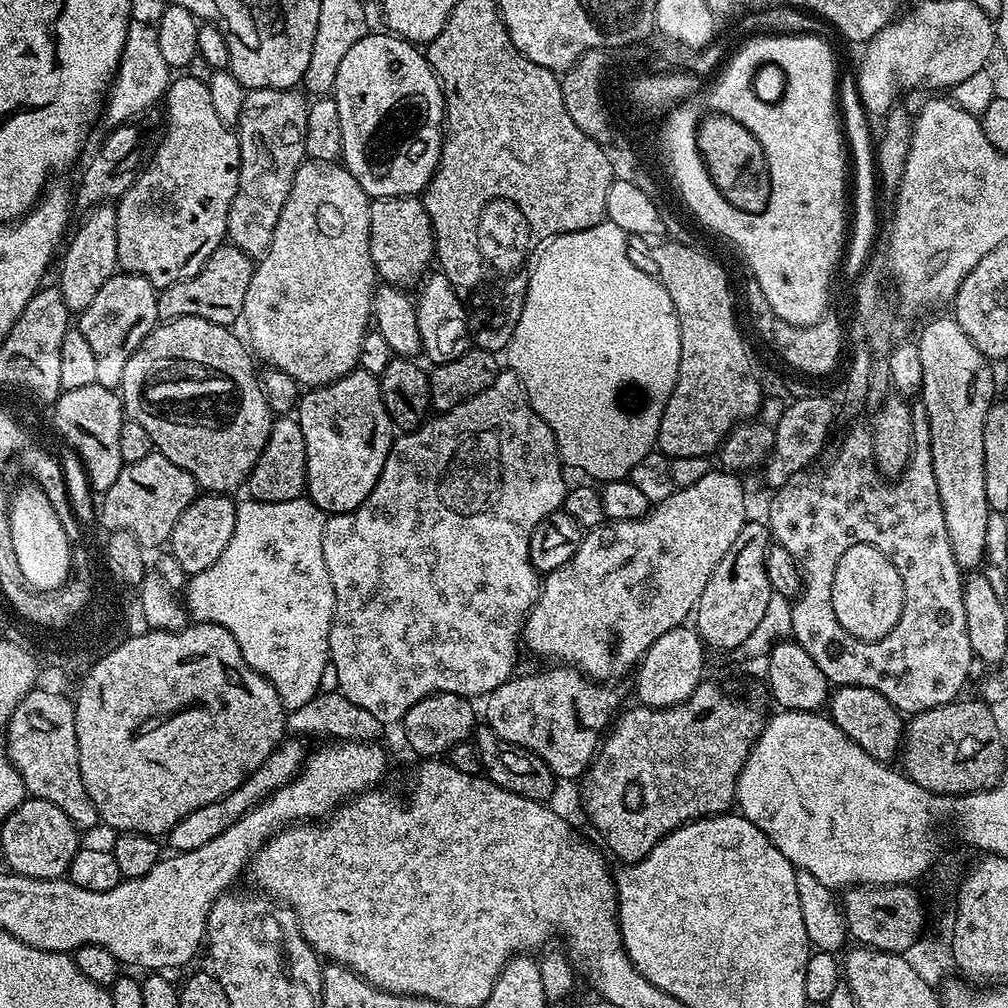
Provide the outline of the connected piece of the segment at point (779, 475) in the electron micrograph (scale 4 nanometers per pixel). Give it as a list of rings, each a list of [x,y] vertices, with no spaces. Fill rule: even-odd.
[[[804,396],[787,405],[782,420],[775,427],[776,444],[762,472],[772,490],[779,490],[785,484],[795,481],[805,471],[803,468],[823,450],[824,439],[832,428],[835,416],[838,416],[837,409],[832,409],[832,400],[828,396]]]

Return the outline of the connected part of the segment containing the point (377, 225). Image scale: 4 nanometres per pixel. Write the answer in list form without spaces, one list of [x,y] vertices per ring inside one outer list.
[[[419,195],[381,196],[371,201],[370,258],[383,283],[403,290],[411,289],[411,284],[419,285],[433,267],[435,255],[436,237],[432,234],[430,214]]]

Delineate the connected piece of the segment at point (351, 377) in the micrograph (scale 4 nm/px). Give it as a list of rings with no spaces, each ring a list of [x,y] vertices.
[[[357,367],[355,372],[347,372],[332,384],[308,388],[298,401],[298,419],[302,438],[306,440],[307,499],[315,502],[326,514],[352,512],[362,506],[382,474],[382,466],[394,439],[394,425],[382,402],[379,379],[365,368]]]

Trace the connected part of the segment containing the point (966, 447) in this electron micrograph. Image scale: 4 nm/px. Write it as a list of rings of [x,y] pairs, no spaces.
[[[951,315],[934,317],[921,330],[918,345],[922,358],[922,384],[918,396],[919,399],[924,399],[922,407],[930,426],[932,465],[938,482],[938,494],[942,498],[942,514],[946,518],[946,530],[950,534],[950,546],[954,550],[954,558],[961,570],[976,570],[981,567],[984,558],[986,520],[990,511],[986,502],[982,426],[986,422],[986,414],[994,403],[992,395],[996,392],[996,380],[992,377],[993,365],[987,356],[980,353],[978,346],[974,346],[974,342]]]

